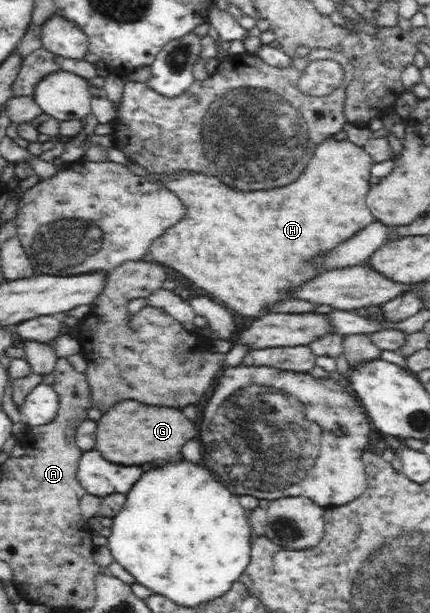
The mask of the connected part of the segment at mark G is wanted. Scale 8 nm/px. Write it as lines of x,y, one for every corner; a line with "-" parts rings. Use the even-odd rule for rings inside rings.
119,401
102,414
103,418
96,422
94,449
101,452
105,460
123,466
139,466
157,458
171,460
181,452
181,446
194,439
196,434
193,420
185,417
177,408
161,408
137,401
-
135,426
139,426
139,432
-
135,440
139,442
139,450
133,450

